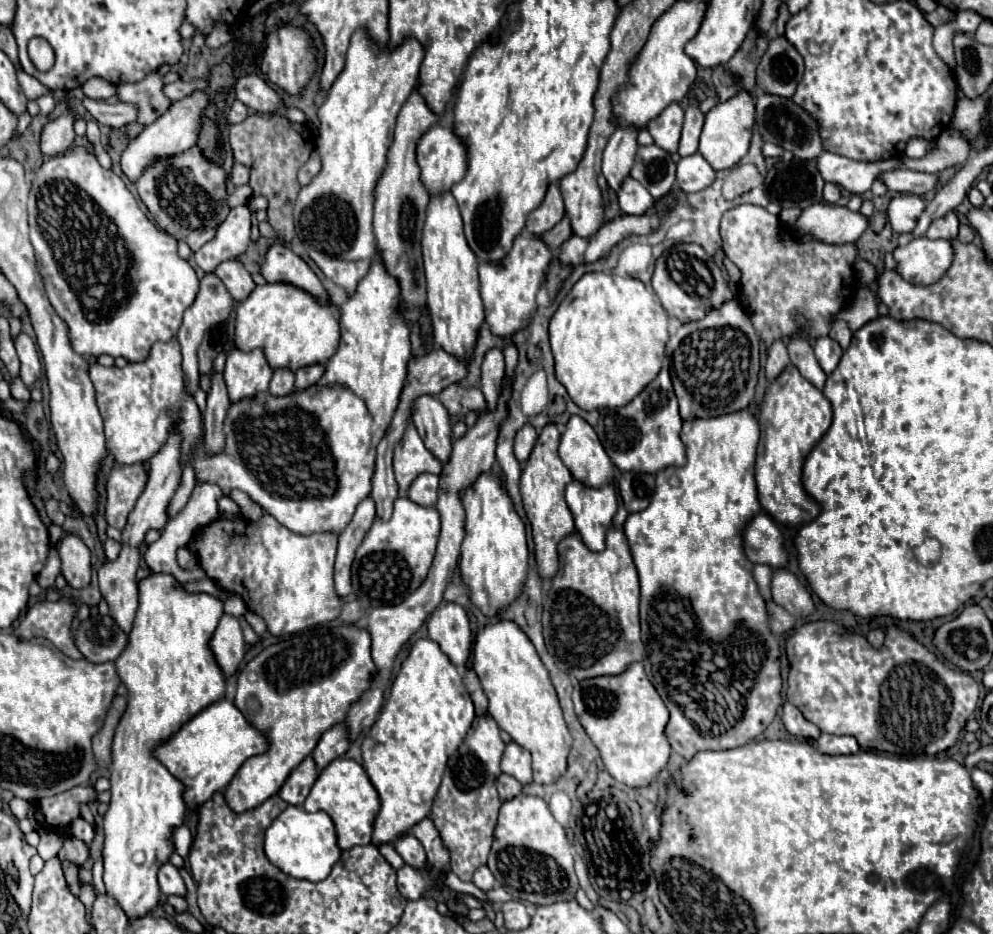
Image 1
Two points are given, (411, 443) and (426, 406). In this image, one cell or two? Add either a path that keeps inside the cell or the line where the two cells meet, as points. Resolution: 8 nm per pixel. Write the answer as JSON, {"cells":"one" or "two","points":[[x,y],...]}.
{"cells":"two","points":[[412,422],[415,424],[425,447],[430,449],[431,453],[444,466]]}

